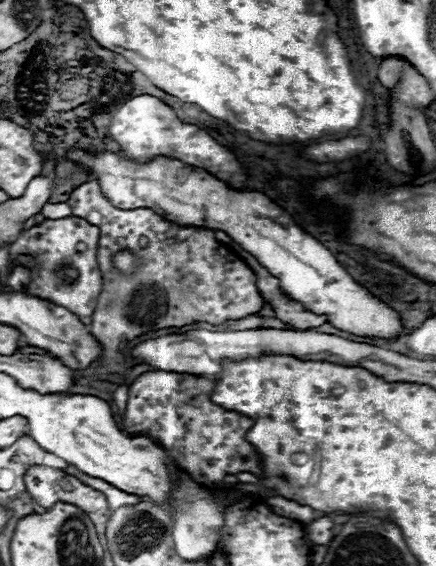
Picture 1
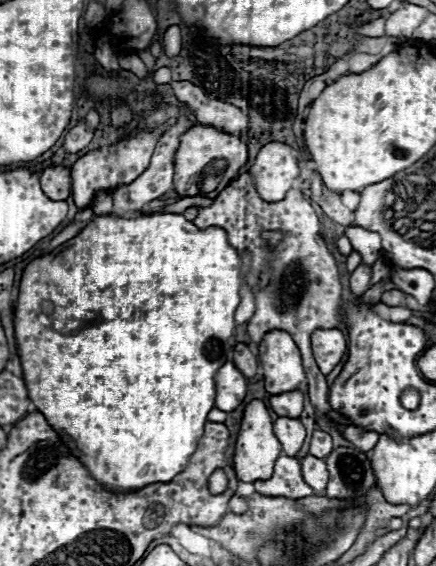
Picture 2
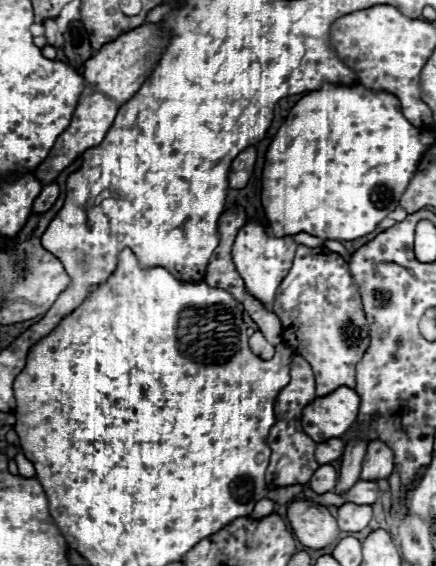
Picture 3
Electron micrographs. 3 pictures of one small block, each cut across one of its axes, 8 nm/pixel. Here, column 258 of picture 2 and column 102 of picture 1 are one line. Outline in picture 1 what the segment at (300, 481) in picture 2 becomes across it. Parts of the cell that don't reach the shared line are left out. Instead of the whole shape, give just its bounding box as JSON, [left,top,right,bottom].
[64,466,140,510]

